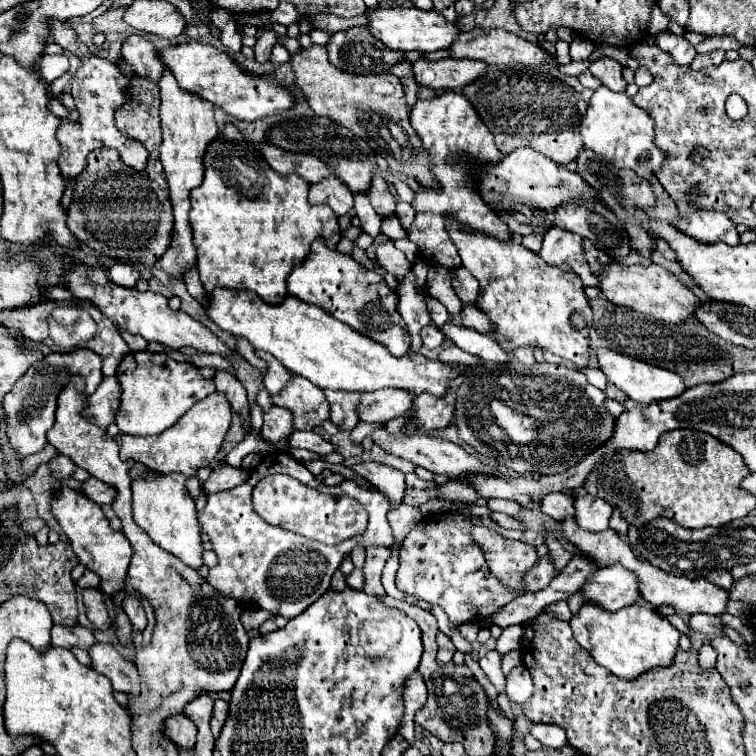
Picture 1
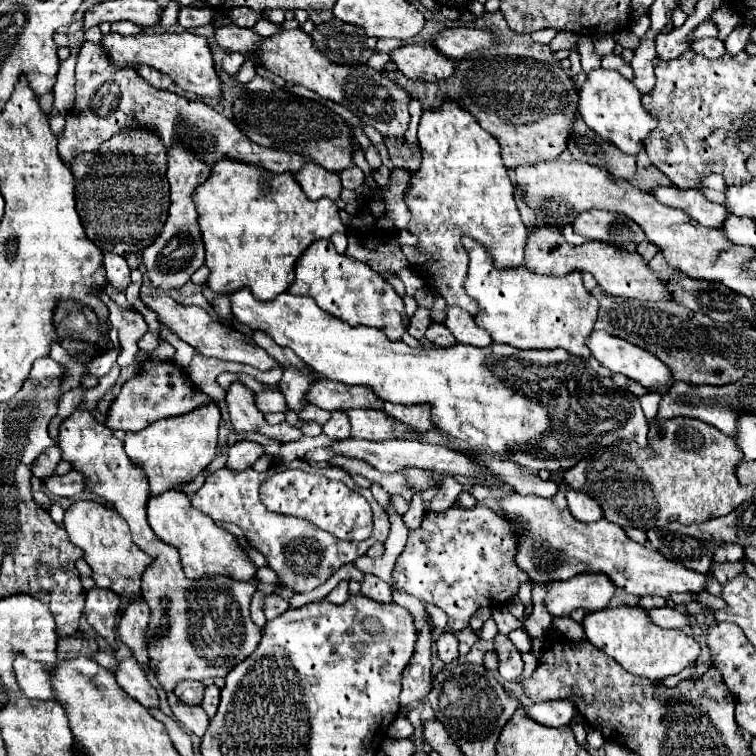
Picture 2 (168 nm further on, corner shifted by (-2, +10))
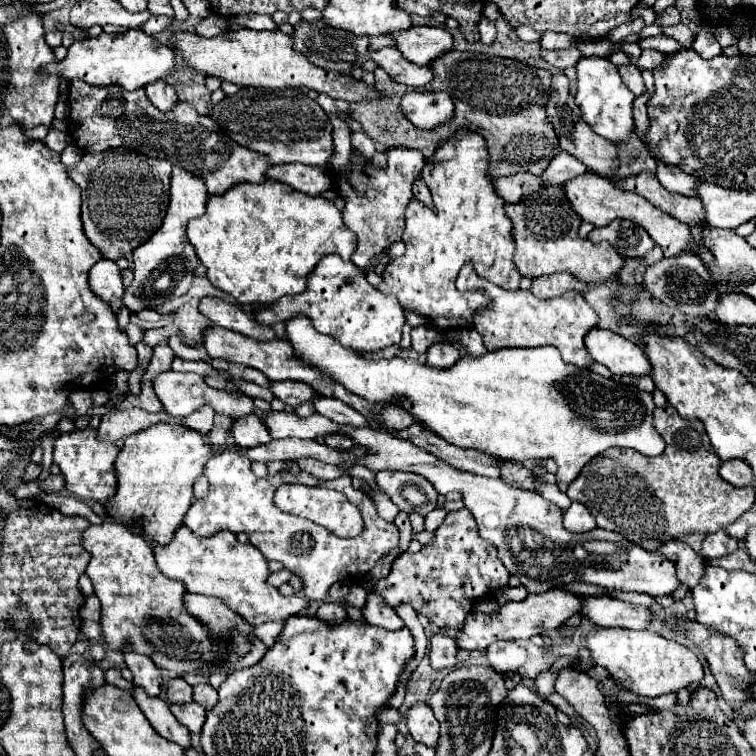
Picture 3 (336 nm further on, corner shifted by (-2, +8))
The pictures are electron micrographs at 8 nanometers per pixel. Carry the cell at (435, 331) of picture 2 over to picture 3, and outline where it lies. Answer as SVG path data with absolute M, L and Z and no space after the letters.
M439 342L437 346L433 346L433 350L427 352L425 364L431 366L431 368L435 368L435 370L447 370L447 368L453 366L459 358L461 358L461 354L459 354L457 346Z

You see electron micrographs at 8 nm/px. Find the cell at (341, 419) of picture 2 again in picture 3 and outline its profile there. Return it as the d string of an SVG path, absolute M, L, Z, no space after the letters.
M331 434L329 438L325 438L325 444L339 452L347 452L353 448L353 442L349 442L349 438L341 438L341 434Z

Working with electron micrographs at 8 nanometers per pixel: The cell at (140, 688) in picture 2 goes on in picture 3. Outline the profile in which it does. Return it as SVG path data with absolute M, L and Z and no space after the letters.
M135 686L135 702L141 708L141 712L147 716L149 724L155 728L155 732L171 742L177 742L179 746L191 748L191 732L185 730L185 726L181 726L177 722L177 718L171 714L169 704L163 702L161 698L149 698L145 694L145 690L141 690L139 686Z

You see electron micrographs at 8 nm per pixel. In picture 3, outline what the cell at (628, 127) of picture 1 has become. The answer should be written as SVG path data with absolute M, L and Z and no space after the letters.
M581 56L579 62L575 64L577 70L577 96L575 96L575 104L581 110L583 120L591 126L591 130L611 142L621 142L627 140L629 134L633 132L633 92L621 82L621 76L611 64L609 58L585 58Z

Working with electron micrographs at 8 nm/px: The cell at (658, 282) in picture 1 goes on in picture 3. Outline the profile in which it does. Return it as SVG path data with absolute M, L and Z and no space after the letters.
M561 184L543 186L535 194L523 196L517 204L505 204L505 216L513 224L515 256L513 262L523 276L537 278L555 272L571 272L583 282L603 282L617 276L625 260L609 246L609 242L593 244L575 232L577 212L571 208Z

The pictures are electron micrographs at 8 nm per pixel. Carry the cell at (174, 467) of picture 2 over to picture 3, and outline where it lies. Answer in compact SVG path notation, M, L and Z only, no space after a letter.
M157 424L149 430L143 430L141 434L135 434L133 438L125 440L125 446L121 448L117 460L115 460L115 472L117 472L117 490L115 496L109 498L105 512L107 516L117 518L119 524L139 524L141 534L159 544L167 546L173 540L175 530L183 524L185 512L189 510L193 502L193 482L197 476L203 474L205 462L211 458L213 450L205 444L205 438L189 428L183 426L171 426L171 424Z

